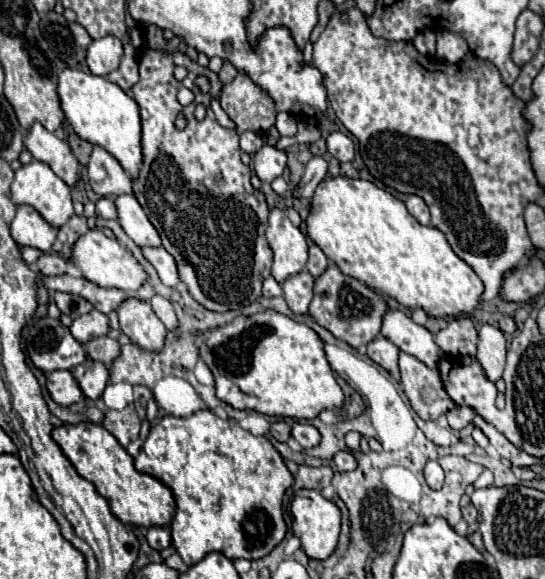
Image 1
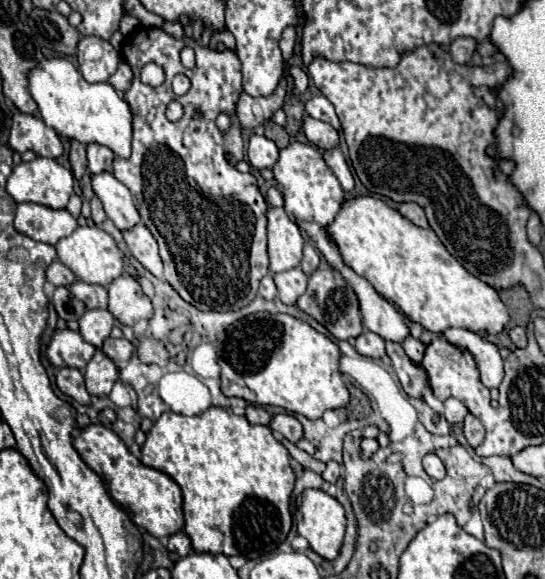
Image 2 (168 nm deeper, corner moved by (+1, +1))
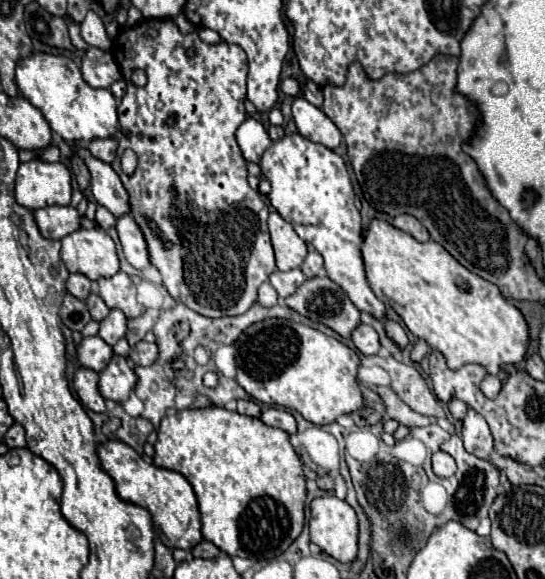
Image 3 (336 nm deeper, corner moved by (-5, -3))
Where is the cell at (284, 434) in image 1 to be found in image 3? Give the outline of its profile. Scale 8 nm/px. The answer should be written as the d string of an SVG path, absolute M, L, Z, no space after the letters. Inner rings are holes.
M237 400L237 412L239 412L239 414L245 414L245 416L259 418L259 414L261 414L261 406L255 404L253 400Z

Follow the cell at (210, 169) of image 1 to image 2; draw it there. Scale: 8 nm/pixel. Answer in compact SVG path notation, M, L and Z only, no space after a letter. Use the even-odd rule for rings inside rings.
M139 26L133 34L123 42L123 58L129 62L133 70L133 86L125 92L125 100L133 112L133 152L129 160L117 158L113 162L113 174L119 182L123 182L135 200L135 206L143 218L143 224L151 230L159 244L159 252L165 264L167 282L179 292L179 296L193 304L199 310L239 310L247 306L259 290L259 282L265 274L269 274L269 258L267 258L267 202L257 188L257 180L251 172L239 172L233 162L245 154L245 142L241 138L241 126L235 116L235 102L241 94L241 64L235 52L225 50L209 50L201 48L193 38L175 40L165 34L161 28ZM189 46L195 50L197 66L187 70L181 64L179 52ZM147 62L155 62L165 70L165 82L157 88L147 86L139 80L139 72ZM175 74L185 74L191 80L191 88L185 96L177 96L171 90L171 80ZM171 100L183 104L183 118L177 122L169 122L165 118L165 108ZM199 108L203 118L195 118L193 112ZM225 112L231 116L231 128L221 132L215 124L217 116ZM231 156L233 160L227 160Z

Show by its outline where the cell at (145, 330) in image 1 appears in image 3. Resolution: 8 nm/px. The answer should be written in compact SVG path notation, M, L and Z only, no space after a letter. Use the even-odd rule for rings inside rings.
M117 272L111 278L101 278L97 280L97 286L105 304L109 308L119 308L127 318L137 318L145 312L145 308L137 302L137 288L125 272Z

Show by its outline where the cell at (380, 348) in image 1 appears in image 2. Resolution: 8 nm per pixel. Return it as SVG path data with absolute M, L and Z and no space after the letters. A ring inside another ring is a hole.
M363 332L357 340L355 340L355 348L359 354L369 356L369 358L383 358L385 352L385 340L373 332Z

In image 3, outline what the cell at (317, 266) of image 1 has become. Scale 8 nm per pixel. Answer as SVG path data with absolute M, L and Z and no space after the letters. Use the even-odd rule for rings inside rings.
M309 250L309 254L307 254L307 258L303 260L303 264L301 264L301 270L303 270L303 274L307 276L307 278L313 278L313 276L317 276L317 274L321 274L323 272L323 256L317 252L317 250Z

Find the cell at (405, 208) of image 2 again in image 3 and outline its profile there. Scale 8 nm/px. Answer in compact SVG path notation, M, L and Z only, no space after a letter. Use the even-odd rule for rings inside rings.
M401 214L401 216L393 218L391 224L393 224L395 228L399 228L399 230L411 234L411 236L413 236L415 240L419 240L419 242L427 242L427 240L431 240L431 238L429 238L429 232L421 226L421 222L419 222L417 218L409 216L409 214Z

